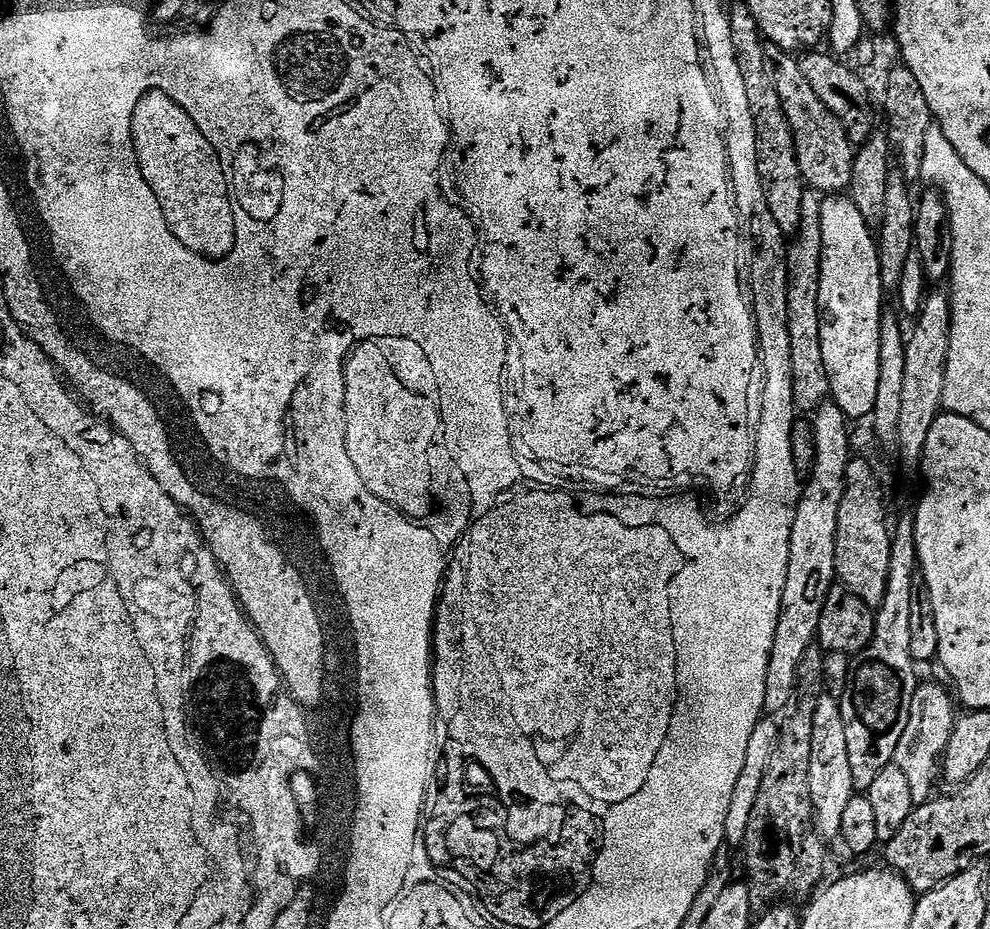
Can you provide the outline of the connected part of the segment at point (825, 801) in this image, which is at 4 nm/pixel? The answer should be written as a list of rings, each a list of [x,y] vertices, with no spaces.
[[[821,695],[818,706],[814,710],[814,734],[810,738],[810,762],[808,763],[808,785],[810,786],[810,802],[812,803],[812,819],[814,828],[825,841],[840,836],[842,830],[842,814],[845,813],[847,799],[844,792],[846,786],[852,784],[850,774],[850,754],[846,751],[846,722],[842,722],[840,701],[835,696]]]

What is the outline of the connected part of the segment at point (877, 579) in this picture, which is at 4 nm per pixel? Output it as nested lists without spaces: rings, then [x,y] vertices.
[[[848,486],[848,500],[842,500],[838,510],[838,530],[834,558],[836,580],[849,588],[862,602],[877,609],[886,594],[886,582],[890,574],[890,554],[894,544],[888,537],[886,512],[876,512],[876,496],[856,496],[856,486]]]

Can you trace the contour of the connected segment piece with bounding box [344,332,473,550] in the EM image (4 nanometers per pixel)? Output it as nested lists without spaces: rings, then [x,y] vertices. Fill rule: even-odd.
[[[379,332],[374,338],[366,338],[348,353],[344,361],[346,458],[354,462],[358,478],[366,482],[366,490],[370,490],[374,498],[382,498],[382,502],[430,530],[442,550],[452,550],[472,521],[473,485],[436,484],[436,480],[465,479],[466,473],[455,463],[431,464],[427,460],[427,456],[443,457],[446,448],[440,442],[432,444],[431,438],[424,436],[424,404],[420,401],[420,364],[422,368],[423,360],[420,340],[412,340],[412,336],[392,336],[392,332],[388,332],[388,336]]]

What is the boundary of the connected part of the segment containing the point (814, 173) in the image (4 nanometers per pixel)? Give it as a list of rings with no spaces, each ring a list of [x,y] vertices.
[[[797,79],[795,83],[796,88],[777,87],[777,94],[793,132],[803,183],[820,194],[843,193],[852,183],[854,144],[850,139],[850,133],[845,124],[838,122],[838,118],[834,118],[834,114],[830,114],[830,110],[822,106],[822,98],[814,94],[810,82]]]

